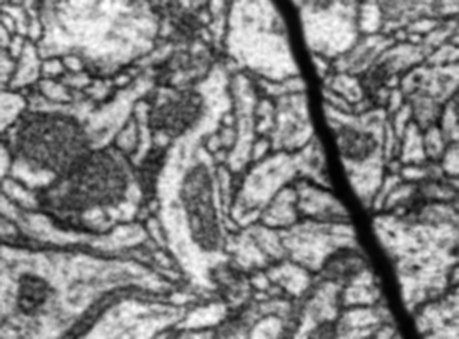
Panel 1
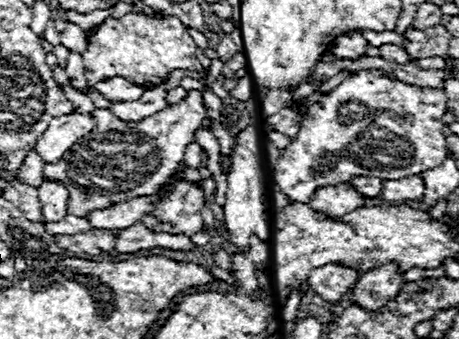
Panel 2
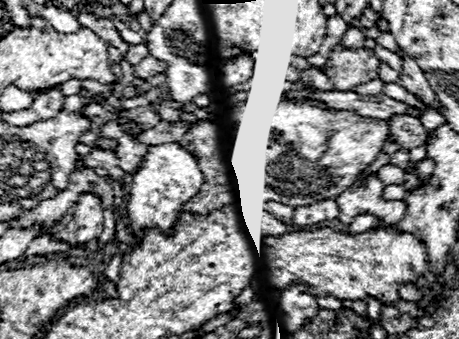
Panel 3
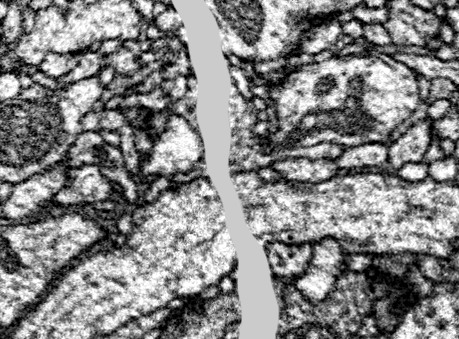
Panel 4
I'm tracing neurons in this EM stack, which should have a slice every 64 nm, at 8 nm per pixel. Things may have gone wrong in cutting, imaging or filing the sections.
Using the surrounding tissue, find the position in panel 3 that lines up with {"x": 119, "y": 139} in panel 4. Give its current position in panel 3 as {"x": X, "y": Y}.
{"x": 109, "y": 171}

